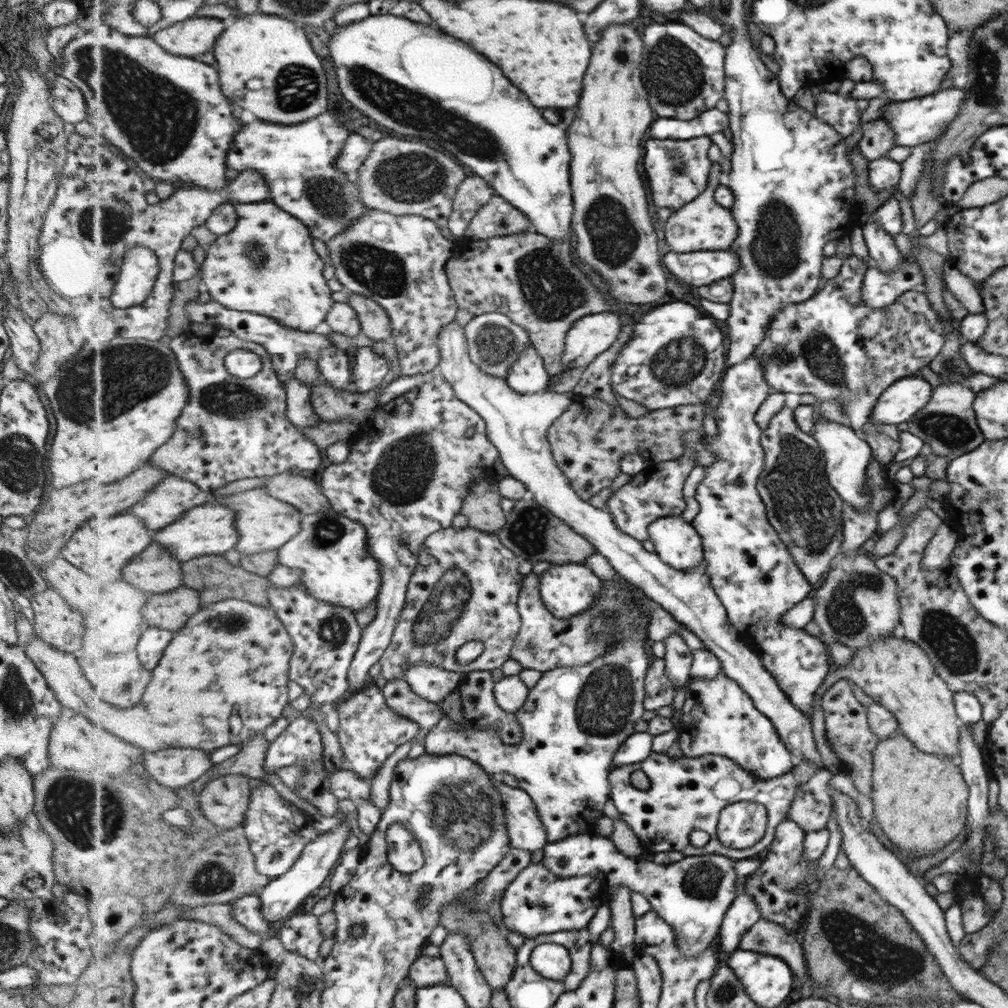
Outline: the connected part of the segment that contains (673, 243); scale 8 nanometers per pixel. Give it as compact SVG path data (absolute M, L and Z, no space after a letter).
M711 163L711 176L707 190L697 197L689 206L683 206L673 216L666 220L664 227L665 239L669 249L679 253L697 252L697 250L730 250L737 237L740 236L740 226L731 214L732 210L721 206L716 201L716 190L720 186L720 165Z

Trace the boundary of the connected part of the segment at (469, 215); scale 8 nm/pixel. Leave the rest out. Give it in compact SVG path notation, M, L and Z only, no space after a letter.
M472 173L462 182L454 198L453 212L448 228L457 236L465 236L471 221L497 192L489 182Z

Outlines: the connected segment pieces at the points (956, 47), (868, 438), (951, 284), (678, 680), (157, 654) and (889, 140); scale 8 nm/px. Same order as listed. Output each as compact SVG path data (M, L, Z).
M947 29L947 44L945 44L945 56L947 60L951 60L949 74L945 74L945 82L941 82L938 90L950 89L955 76L960 74L966 75L967 72L967 56L969 53L969 40L971 32L957 31L953 35L953 31Z
M873 422L862 429L860 439L869 445L873 460L886 465L894 460L899 446L899 433L895 425Z
M948 263L942 267L942 277L947 290L963 304L968 314L984 314L981 297L969 278Z
M674 632L664 642L666 646L666 655L664 656L664 660L667 662L666 673L672 680L673 686L679 691L684 684L688 684L693 679L692 666L696 652L687 644L680 632Z
M150 626L145 631L145 634L141 636L139 656L141 656L141 662L145 664L147 670L157 668L159 660L163 658L165 648L169 646L169 642L173 640L175 634L172 630L165 630L158 626Z
M877 118L860 126L861 138L856 142L859 154L867 161L885 158L896 145L896 136L892 134L890 124Z

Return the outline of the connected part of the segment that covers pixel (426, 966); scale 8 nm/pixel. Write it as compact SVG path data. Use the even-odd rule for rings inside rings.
M421 955L409 971L409 978L418 988L449 984L450 976L442 957Z

